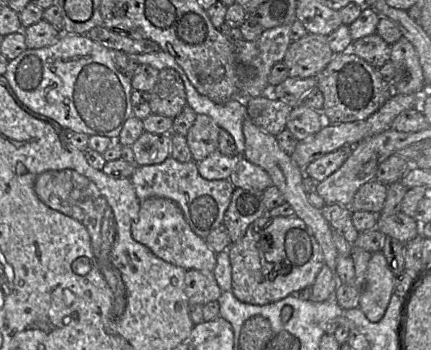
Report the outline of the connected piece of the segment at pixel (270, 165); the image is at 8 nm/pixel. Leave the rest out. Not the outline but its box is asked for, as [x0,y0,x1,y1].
[242,118,339,272]

